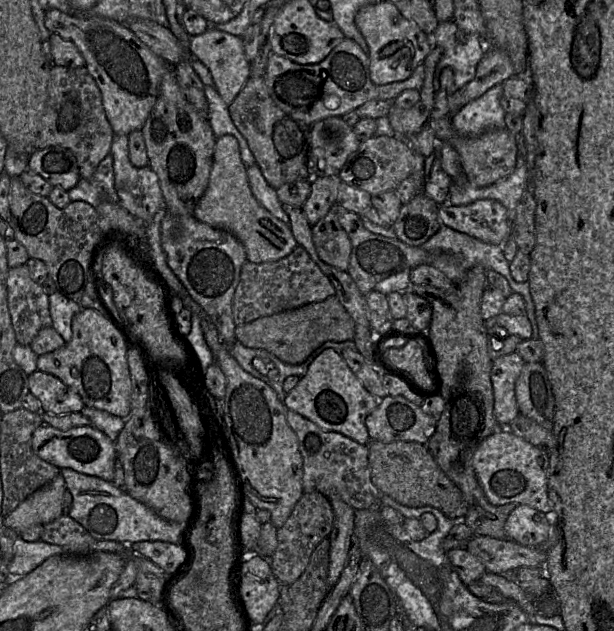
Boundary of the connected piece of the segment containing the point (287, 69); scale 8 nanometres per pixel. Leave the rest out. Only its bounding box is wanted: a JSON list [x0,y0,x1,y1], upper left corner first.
[265,37,424,127]

